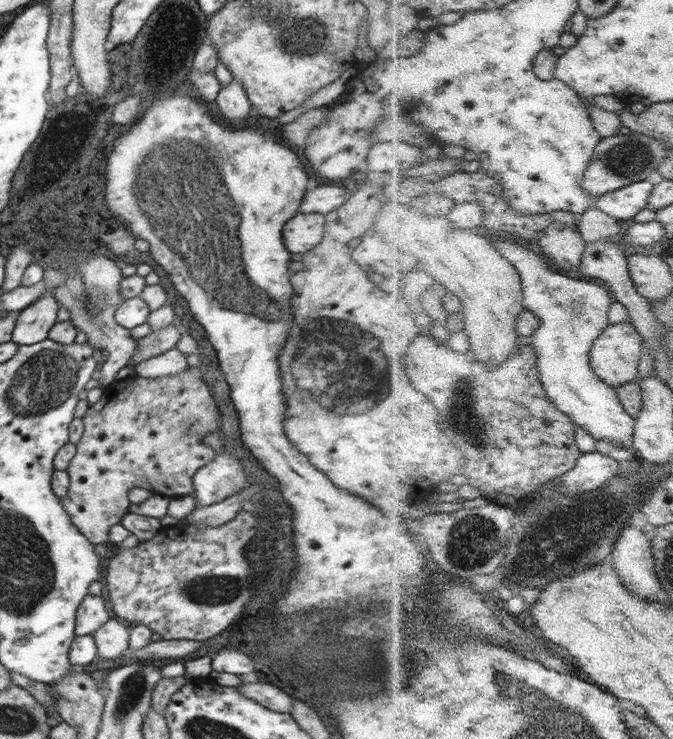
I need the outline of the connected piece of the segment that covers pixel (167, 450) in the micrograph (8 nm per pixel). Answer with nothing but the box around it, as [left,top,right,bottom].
[61,366,218,544]

